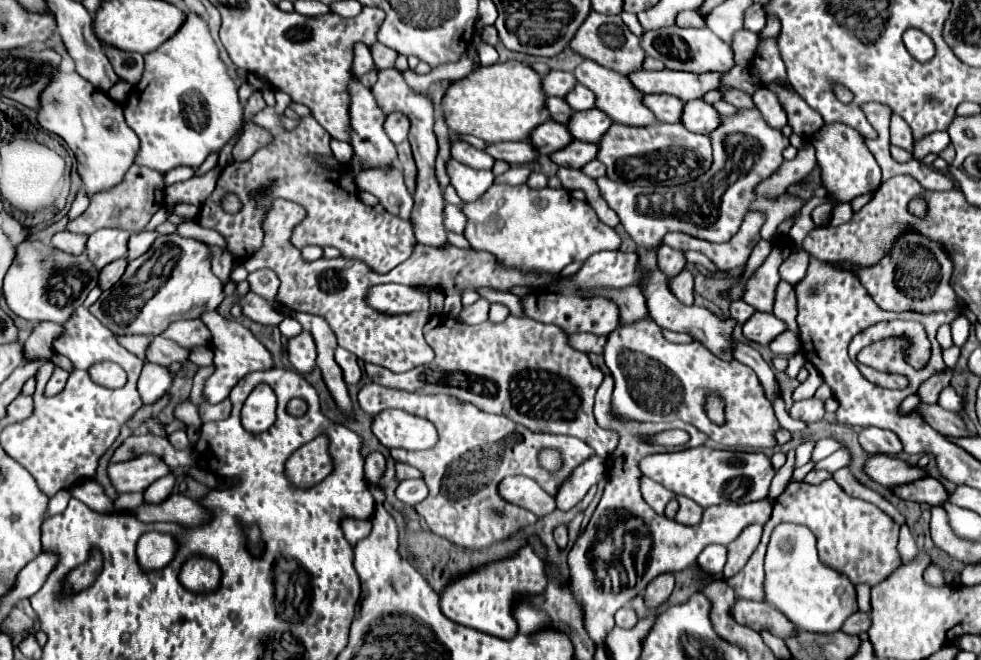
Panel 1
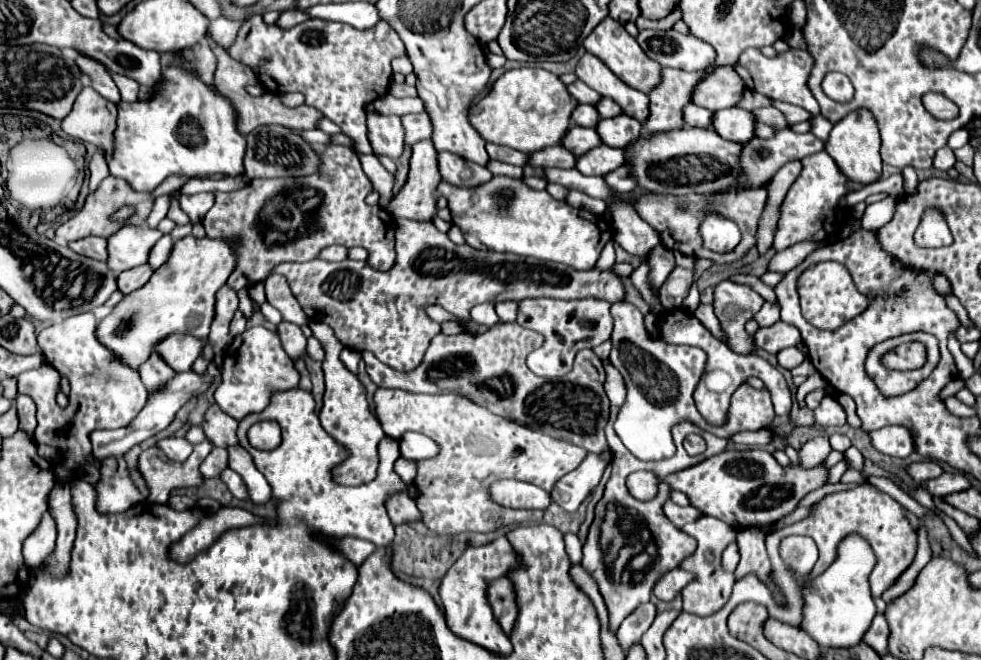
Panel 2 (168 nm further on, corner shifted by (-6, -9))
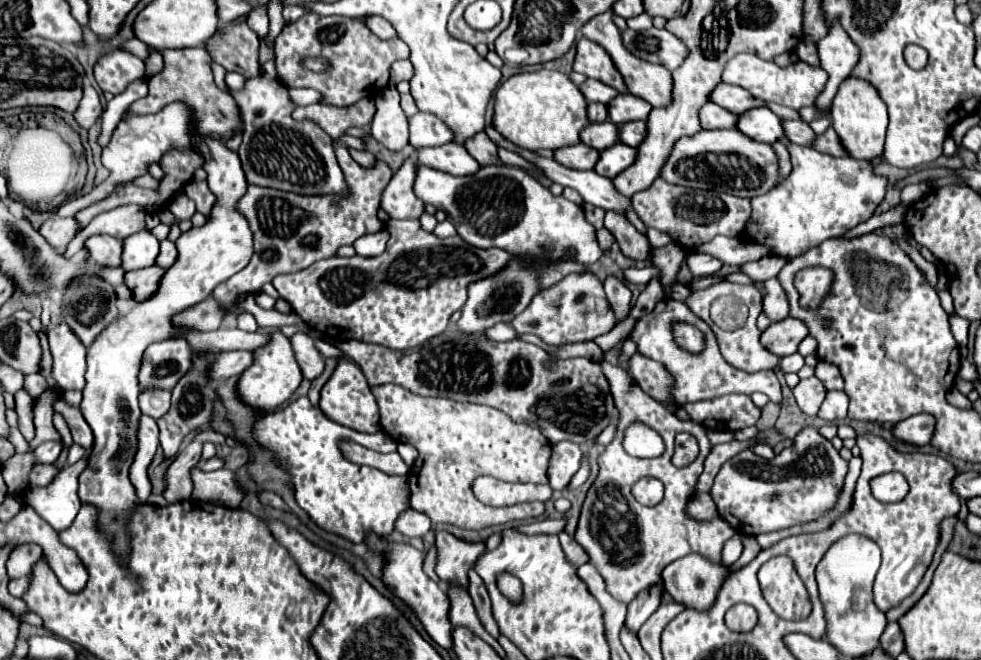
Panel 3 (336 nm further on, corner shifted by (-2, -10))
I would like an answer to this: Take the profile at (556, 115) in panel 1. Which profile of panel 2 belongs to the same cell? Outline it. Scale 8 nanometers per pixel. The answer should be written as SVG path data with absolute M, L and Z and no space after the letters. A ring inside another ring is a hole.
M580 105L574 111L574 123L582 127L596 127L600 121L600 113L594 105Z

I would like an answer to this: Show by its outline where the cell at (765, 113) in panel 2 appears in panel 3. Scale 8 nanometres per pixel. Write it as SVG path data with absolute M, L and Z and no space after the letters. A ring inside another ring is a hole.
M784 120L782 128L786 128L786 138L790 138L794 144L800 144L800 146L808 146L814 138L814 132L810 130L810 126L802 120Z

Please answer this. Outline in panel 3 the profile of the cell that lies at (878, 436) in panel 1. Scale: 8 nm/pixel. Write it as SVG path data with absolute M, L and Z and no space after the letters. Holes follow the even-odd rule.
M926 414L910 416L892 428L896 440L912 446L926 446L934 432L934 418Z

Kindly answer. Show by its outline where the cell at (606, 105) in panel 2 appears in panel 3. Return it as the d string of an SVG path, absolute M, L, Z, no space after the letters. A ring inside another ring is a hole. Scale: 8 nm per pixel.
M618 94L608 104L608 116L618 126L624 122L630 122L630 120L646 120L650 110L652 110L652 106L646 100L636 98L632 94Z

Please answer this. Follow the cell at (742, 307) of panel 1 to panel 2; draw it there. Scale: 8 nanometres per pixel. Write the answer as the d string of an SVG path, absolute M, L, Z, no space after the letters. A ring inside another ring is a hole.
M766 301L766 303L762 305L762 309L756 313L754 319L758 321L760 327L770 327L770 325L774 325L776 321L780 321L780 305Z

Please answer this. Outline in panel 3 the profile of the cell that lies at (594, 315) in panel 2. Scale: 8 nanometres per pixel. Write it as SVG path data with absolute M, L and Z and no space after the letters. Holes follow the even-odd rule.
M590 272L570 274L554 288L540 290L538 296L534 296L534 300L530 302L530 306L512 320L512 326L516 328L516 332L536 334L538 338L542 338L542 342L556 348L574 344L574 342L594 340L596 336L610 332L614 324L616 324L616 318L604 296L602 282Z

